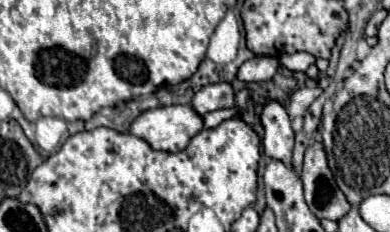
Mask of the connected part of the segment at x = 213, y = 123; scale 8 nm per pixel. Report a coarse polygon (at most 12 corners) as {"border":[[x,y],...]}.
{"border":[[219,109],[203,117],[203,129],[215,129],[227,117],[239,115],[239,109]]}

